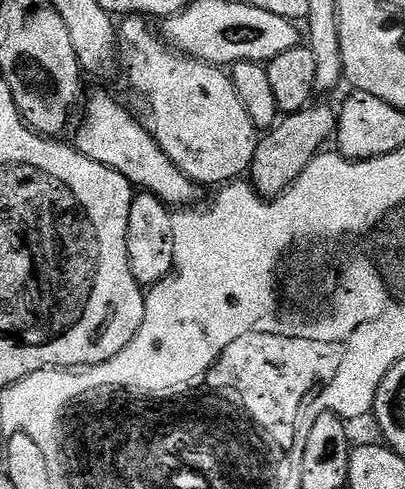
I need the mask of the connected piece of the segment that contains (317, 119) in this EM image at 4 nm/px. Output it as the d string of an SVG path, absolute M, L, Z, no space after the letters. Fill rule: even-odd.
M309 105L303 110L281 117L271 130L267 131L257 141L254 160L250 167L250 184L256 189L261 199L279 198L288 187L302 176L312 159L329 145L330 139L336 133L335 109L328 106Z

